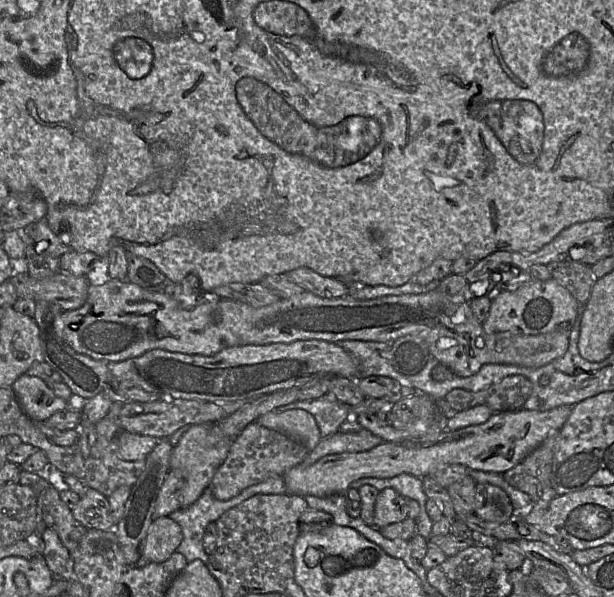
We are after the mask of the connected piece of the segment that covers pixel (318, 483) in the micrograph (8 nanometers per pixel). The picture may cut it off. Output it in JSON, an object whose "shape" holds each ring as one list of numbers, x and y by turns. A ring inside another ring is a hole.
{"shape":[[561,405,550,410,526,410,494,412,491,417,479,425,467,426,458,430,446,430,439,435,424,435,399,441,386,441,380,445,363,452,339,453,326,455,311,465,299,464,287,470,284,474,286,493,302,497,312,495,316,497,329,497,344,494,351,484,361,478,392,478,400,474,410,474,424,478,435,470,453,464,465,465,474,470,496,472,504,474,521,462,531,451,538,447,551,432,560,430,571,413,572,406]]}

